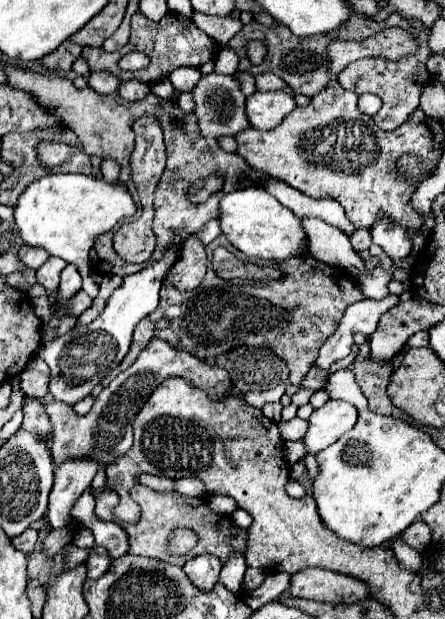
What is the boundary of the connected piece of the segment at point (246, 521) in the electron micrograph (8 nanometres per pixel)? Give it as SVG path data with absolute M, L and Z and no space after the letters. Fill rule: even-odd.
M237 508L232 514L231 514L232 520L234 520L234 523L240 527L240 528L248 528L253 519L251 515L242 508Z

